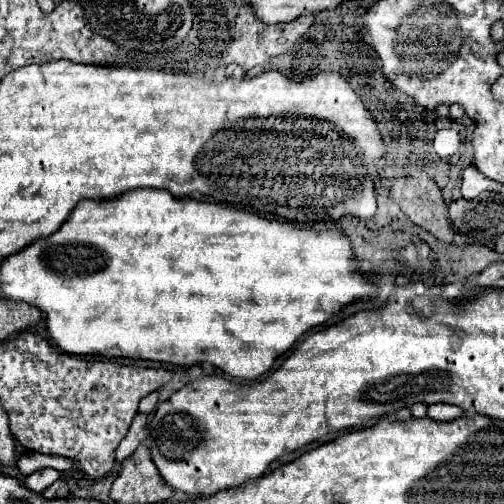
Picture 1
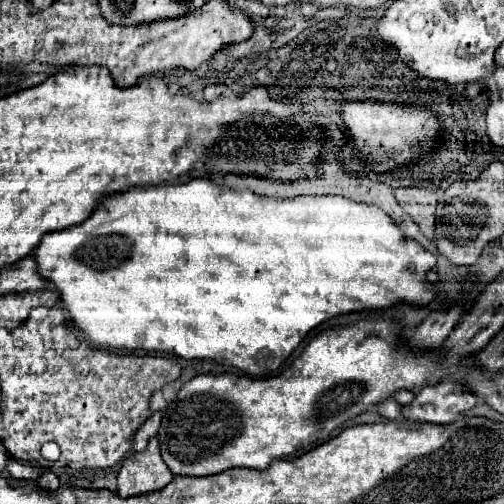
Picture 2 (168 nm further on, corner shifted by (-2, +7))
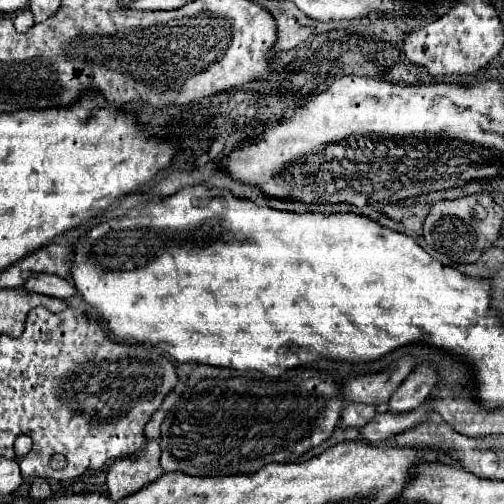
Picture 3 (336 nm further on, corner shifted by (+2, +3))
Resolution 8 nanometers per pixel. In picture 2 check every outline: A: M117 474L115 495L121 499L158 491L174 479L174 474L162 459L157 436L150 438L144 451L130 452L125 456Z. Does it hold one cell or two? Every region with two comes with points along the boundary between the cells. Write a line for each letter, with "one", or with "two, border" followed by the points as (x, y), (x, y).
A: one

